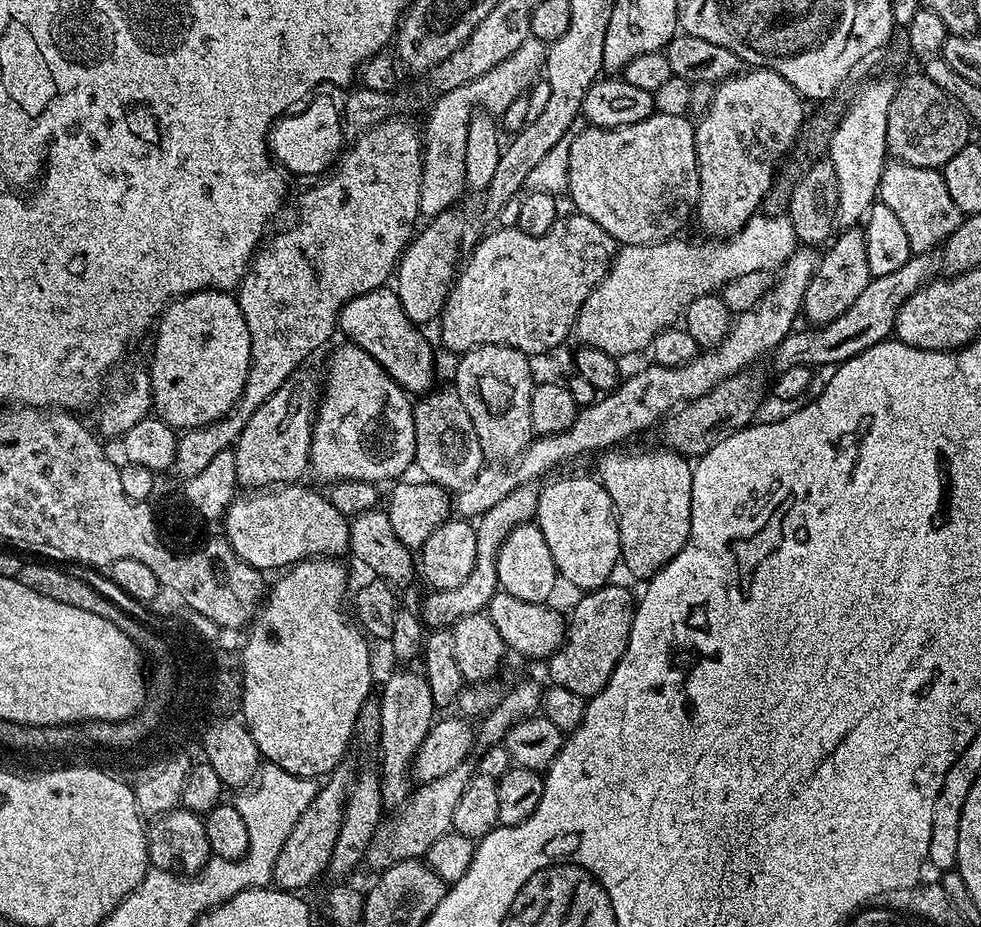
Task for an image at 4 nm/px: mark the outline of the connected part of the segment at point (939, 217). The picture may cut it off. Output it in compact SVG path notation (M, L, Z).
M889 163L880 179L878 200L894 210L894 215L901 220L902 227L906 229L906 238L910 238L910 246L916 254L939 249L954 234L954 230L958 230L962 219L958 206L954 206L954 198L950 198L950 190L946 190L943 171L935 168Z

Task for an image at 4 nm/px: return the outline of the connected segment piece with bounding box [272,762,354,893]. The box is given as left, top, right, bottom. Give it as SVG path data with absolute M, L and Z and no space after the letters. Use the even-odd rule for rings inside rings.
M341 762L317 787L314 802L310 802L310 806L302 810L302 818L294 822L294 830L290 830L290 838L286 838L282 851L278 854L272 875L275 887L285 892L299 893L304 890L300 888L310 887L320 875L323 877L327 873L330 854L334 854L334 842L338 842L338 830L342 830L348 788L353 779L351 766L348 762Z

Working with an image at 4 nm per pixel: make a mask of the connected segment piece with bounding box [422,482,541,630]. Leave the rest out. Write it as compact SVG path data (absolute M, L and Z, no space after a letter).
M536 482L518 486L510 494L506 494L506 498L502 498L502 502L498 502L490 510L486 510L486 514L482 514L475 521L478 554L474 562L474 570L470 570L470 578L466 578L466 582L462 582L462 586L454 586L454 590L442 590L441 592L432 590L427 593L429 596L424 600L422 620L429 629L451 629L452 625L458 623L462 618L466 618L466 614L474 614L487 609L490 598L494 598L494 594L500 588L496 569L498 550L505 538L515 530L518 524L527 524L535 517L540 490L541 485Z

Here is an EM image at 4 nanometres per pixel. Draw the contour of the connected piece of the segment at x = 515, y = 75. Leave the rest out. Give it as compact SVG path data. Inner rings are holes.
M529 38L506 60L482 74L478 79L463 84L458 94L448 93L436 98L428 114L428 122L424 125L423 176L421 193L419 194L419 210L423 217L431 218L453 207L459 200L460 188L463 189L464 151L466 130L469 118L477 108L493 114L502 114L516 97L525 95L528 88L539 79L543 71L547 45L545 41Z

